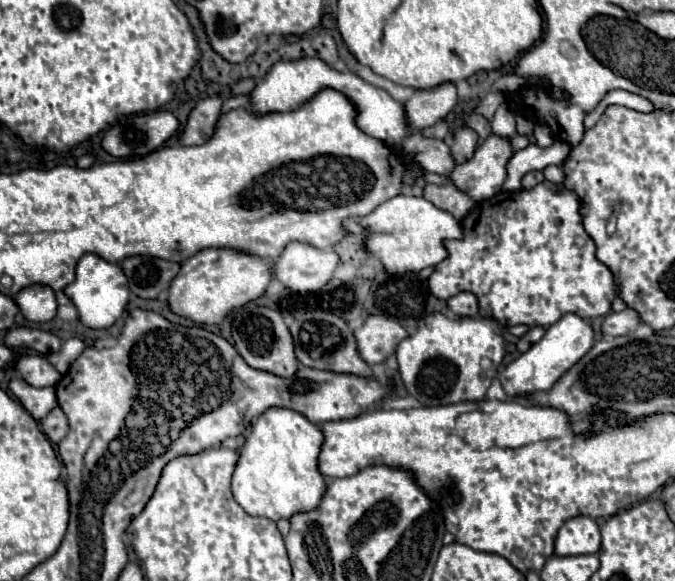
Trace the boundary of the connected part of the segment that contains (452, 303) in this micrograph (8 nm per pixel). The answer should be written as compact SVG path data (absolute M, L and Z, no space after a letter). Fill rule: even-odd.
M460 292L448 300L448 308L456 316L478 316L478 302L472 292Z

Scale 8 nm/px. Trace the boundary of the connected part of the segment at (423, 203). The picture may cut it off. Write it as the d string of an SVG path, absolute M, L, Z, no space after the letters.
M398 194L380 206L376 206L368 216L360 218L358 224L366 230L362 248L378 258L386 272L390 274L406 274L418 272L428 266L436 266L448 254L442 244L446 238L462 238L460 222L448 212L436 208L424 198L416 198L410 194Z

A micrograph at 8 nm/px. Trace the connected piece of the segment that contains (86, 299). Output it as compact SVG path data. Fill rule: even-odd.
M84 254L76 266L76 278L64 288L64 294L78 310L78 318L88 328L110 328L124 312L128 302L128 280L118 264L110 264L94 254Z

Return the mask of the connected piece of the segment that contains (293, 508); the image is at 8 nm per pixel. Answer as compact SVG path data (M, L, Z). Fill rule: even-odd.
M288 408L266 410L262 416L254 418L252 432L240 450L240 460L232 476L232 494L236 502L250 516L262 516L274 522L282 518L290 520L294 512L310 512L310 508L316 508L320 504L322 492L326 492L326 478L322 476L322 472L318 472L320 448L322 448L322 430L310 420L306 420L300 412L288 410Z

